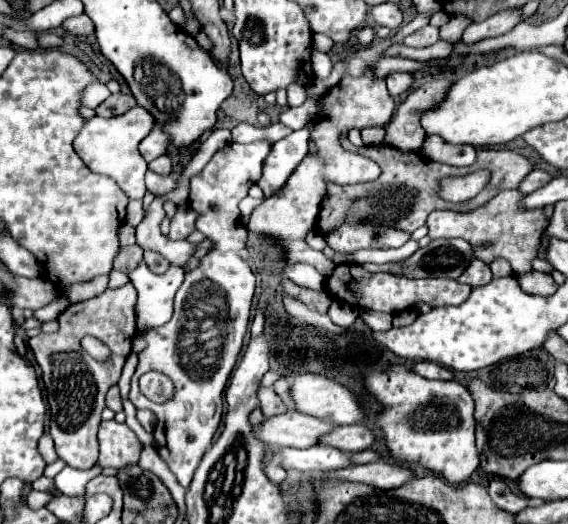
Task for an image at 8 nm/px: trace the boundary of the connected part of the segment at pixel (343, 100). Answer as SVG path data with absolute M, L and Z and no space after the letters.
M367 69L359 79L353 79L349 75L343 77L343 81L333 91L328 91L321 99L321 107L315 115L315 119L307 125L311 129L311 141L317 145L317 153L307 155L297 169L291 173L283 189L279 193L267 197L249 219L247 229L251 233L257 233L261 237L271 239L279 249L283 251L285 265L289 263L309 263L319 273L329 275L335 269L335 263L329 261L321 251L311 249L305 243L307 233L315 227L315 219L319 213L319 203L327 191L327 183L347 185L347 183L361 183L361 181L373 181L379 177L381 169L379 165L363 155L349 153L341 147L341 135L347 135L351 129L365 129L365 127L385 127L395 111L395 101L387 93L385 81L377 79L373 69Z

